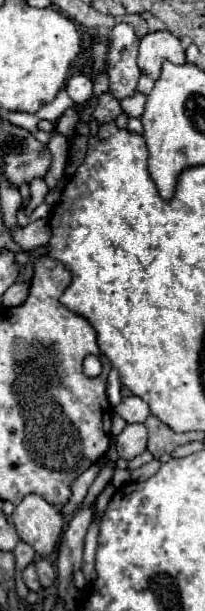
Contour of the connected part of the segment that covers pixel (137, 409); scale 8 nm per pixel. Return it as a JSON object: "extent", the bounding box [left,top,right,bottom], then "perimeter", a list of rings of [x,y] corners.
{"extent":[115,396,149,424],"perimeter":[[[129,396],[129,398],[121,400],[121,404],[115,408],[115,412],[121,418],[125,418],[129,424],[145,422],[145,418],[149,416],[149,406],[139,396]]]}

